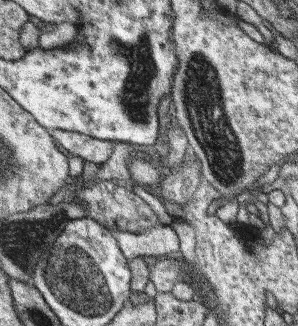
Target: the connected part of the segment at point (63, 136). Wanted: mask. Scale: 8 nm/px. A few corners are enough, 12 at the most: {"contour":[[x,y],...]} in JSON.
{"contour":[[52,130],[69,155],[94,164],[115,144],[74,131]]}

